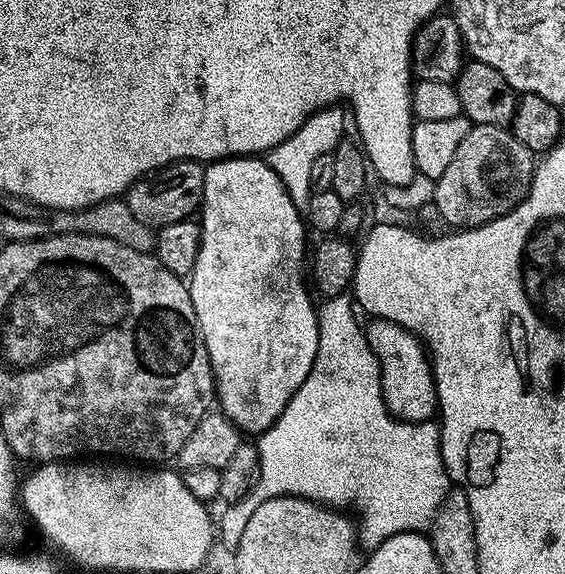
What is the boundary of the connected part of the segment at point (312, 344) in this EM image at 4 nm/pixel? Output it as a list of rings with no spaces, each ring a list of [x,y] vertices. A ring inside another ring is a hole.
[[[246,155],[243,157],[223,157],[219,161],[210,161],[205,165],[205,182],[203,183],[203,195],[201,196],[201,207],[199,210],[199,224],[201,226],[201,242],[199,251],[195,255],[193,271],[187,278],[191,303],[197,320],[197,331],[205,340],[205,350],[209,356],[209,362],[213,368],[213,379],[215,382],[215,401],[220,412],[225,418],[240,429],[242,434],[260,435],[270,429],[279,419],[279,415],[287,407],[287,403],[295,395],[297,388],[307,379],[311,367],[317,358],[319,347],[319,327],[317,325],[317,309],[309,298],[309,289],[305,286],[305,273],[301,268],[305,265],[305,233],[307,225],[303,220],[302,210],[287,195],[287,187],[271,171],[268,160],[257,155]]]

